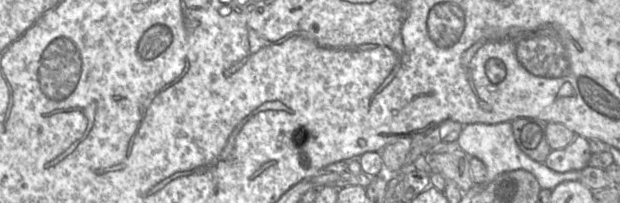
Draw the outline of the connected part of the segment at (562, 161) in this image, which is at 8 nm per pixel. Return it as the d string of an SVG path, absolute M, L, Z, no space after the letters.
M576 135L565 148L552 150L544 164L557 172L582 171L589 166L591 156L589 141Z

